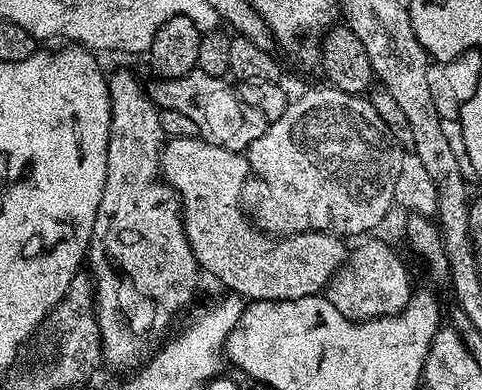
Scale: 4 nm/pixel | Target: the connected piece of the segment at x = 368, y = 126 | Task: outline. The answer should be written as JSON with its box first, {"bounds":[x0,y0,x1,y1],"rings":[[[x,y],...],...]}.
{"bounds":[247,85,406,237],"rings":[[[324,85],[325,87],[317,87],[314,89],[314,91],[305,91],[302,93],[301,96],[294,98],[292,102],[290,102],[289,108],[286,109],[286,111],[283,113],[283,117],[279,117],[278,119],[272,120],[266,126],[265,132],[263,133],[263,137],[259,137],[259,141],[255,141],[250,145],[248,152],[247,152],[247,158],[249,161],[249,170],[252,172],[254,176],[257,175],[259,178],[262,179],[263,182],[265,182],[265,187],[267,190],[269,190],[269,207],[265,207],[261,211],[261,223],[260,226],[264,228],[266,232],[272,233],[274,236],[277,237],[285,237],[288,236],[290,233],[300,233],[303,231],[327,231],[334,235],[339,235],[342,237],[350,237],[349,235],[361,235],[364,236],[366,233],[364,231],[369,231],[372,229],[372,227],[377,227],[380,225],[381,222],[385,219],[385,214],[388,213],[389,210],[394,210],[395,204],[393,201],[393,198],[395,197],[395,180],[399,178],[399,168],[403,165],[403,157],[405,156],[406,152],[403,150],[402,145],[398,139],[393,136],[391,133],[391,129],[387,129],[387,125],[383,125],[383,121],[379,117],[379,113],[375,113],[375,109],[370,105],[368,98],[362,97],[360,95],[352,95],[351,93],[343,93],[341,90],[339,90],[337,87],[334,87],[332,85]]]}

